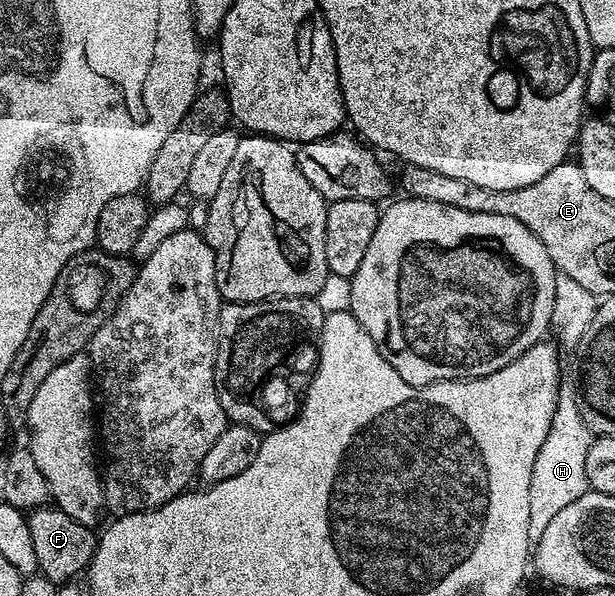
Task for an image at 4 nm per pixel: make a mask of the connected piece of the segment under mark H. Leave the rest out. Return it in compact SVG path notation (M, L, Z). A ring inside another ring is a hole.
M568 385L561 386L554 421L550 423L550 433L546 433L542 449L538 449L538 457L534 461L534 473L530 477L529 540L540 539L542 532L546 530L546 525L550 525L551 519L560 510L566 509L570 501L578 501L578 497L582 497L590 489L586 481L586 453L593 438L586 421L582 421L575 390Z

